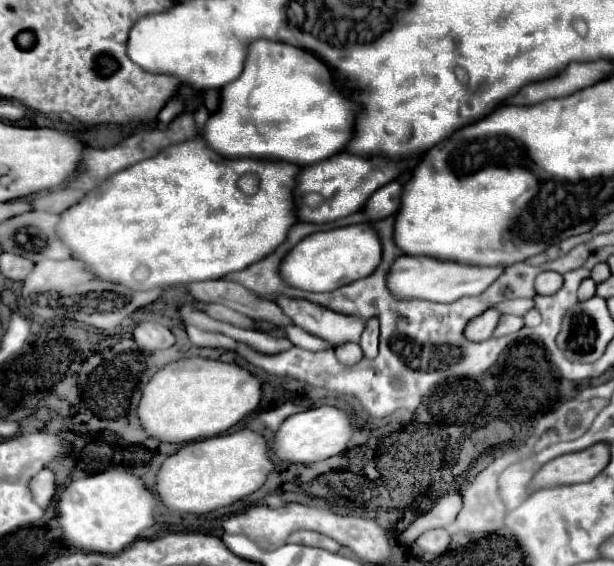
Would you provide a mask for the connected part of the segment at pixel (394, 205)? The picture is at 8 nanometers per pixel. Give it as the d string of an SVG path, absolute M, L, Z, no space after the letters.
M393 181L393 185L385 185L385 189L379 189L373 195L373 199L369 199L369 205L365 205L363 211L371 217L371 221L395 215L401 207L401 193L403 193L403 183Z

